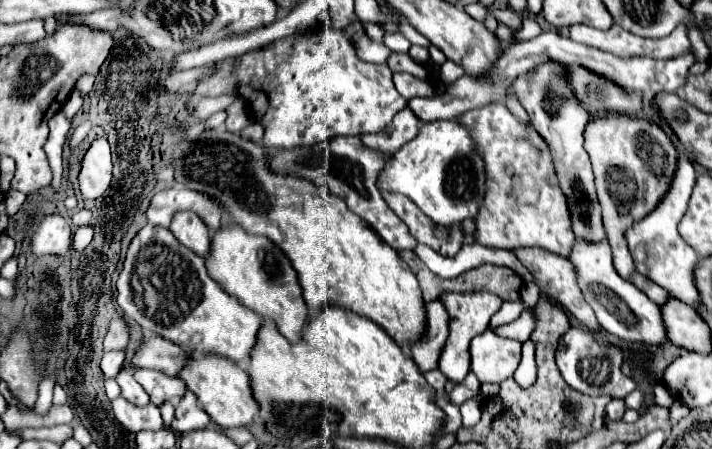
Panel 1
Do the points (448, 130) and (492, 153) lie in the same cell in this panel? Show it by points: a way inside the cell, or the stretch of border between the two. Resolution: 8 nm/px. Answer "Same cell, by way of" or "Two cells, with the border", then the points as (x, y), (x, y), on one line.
Two cells, with the border (456, 118), (457, 121), (460, 121), (470, 131), (470, 136), (476, 141), (478, 152), (482, 155), (482, 160), (485, 162), (487, 176), (486, 192)

